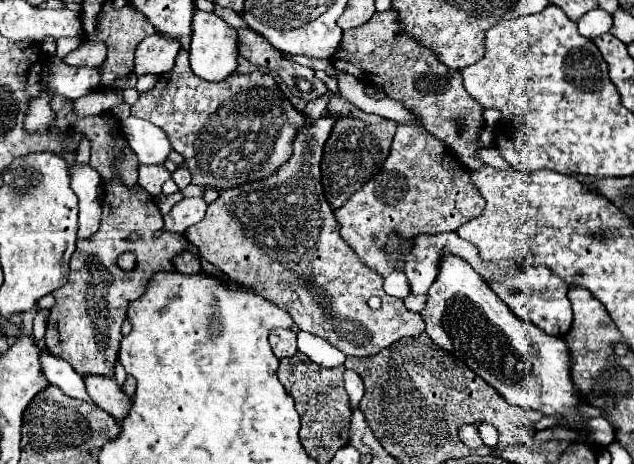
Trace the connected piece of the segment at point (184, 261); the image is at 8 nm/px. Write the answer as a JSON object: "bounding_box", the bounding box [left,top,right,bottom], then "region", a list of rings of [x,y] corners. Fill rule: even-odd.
{"bounding_box":[173,252,199,274],"region":[[[179,252],[177,254],[177,258],[173,258],[173,266],[175,266],[175,270],[179,270],[179,272],[187,272],[187,274],[193,274],[193,272],[197,272],[199,270],[199,260],[191,254],[191,252]]]}

